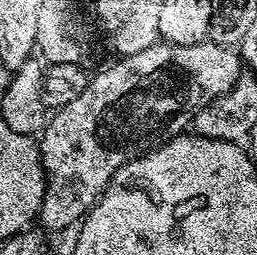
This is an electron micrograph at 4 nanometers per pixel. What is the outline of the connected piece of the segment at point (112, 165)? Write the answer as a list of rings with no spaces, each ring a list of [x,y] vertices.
[[[208,39],[202,41],[199,45],[168,45],[166,43],[156,43],[150,45],[145,51],[137,51],[137,55],[129,55],[128,57],[119,57],[116,65],[111,65],[108,69],[100,71],[96,77],[92,76],[88,80],[87,86],[77,99],[70,100],[64,106],[56,108],[50,114],[49,120],[43,126],[41,136],[38,138],[39,158],[43,164],[43,174],[45,175],[45,193],[41,199],[39,207],[38,224],[43,224],[42,228],[48,234],[59,233],[62,229],[78,226],[86,217],[87,212],[95,205],[100,195],[107,192],[107,186],[111,184],[113,175],[116,171],[123,168],[131,161],[136,161],[144,153],[151,152],[152,149],[163,144],[164,141],[170,141],[172,137],[178,137],[190,126],[192,119],[197,115],[197,111],[201,111],[209,103],[213,103],[213,99],[217,99],[221,95],[225,95],[237,83],[241,72],[240,54],[234,48],[226,47],[216,43],[214,40]]]

